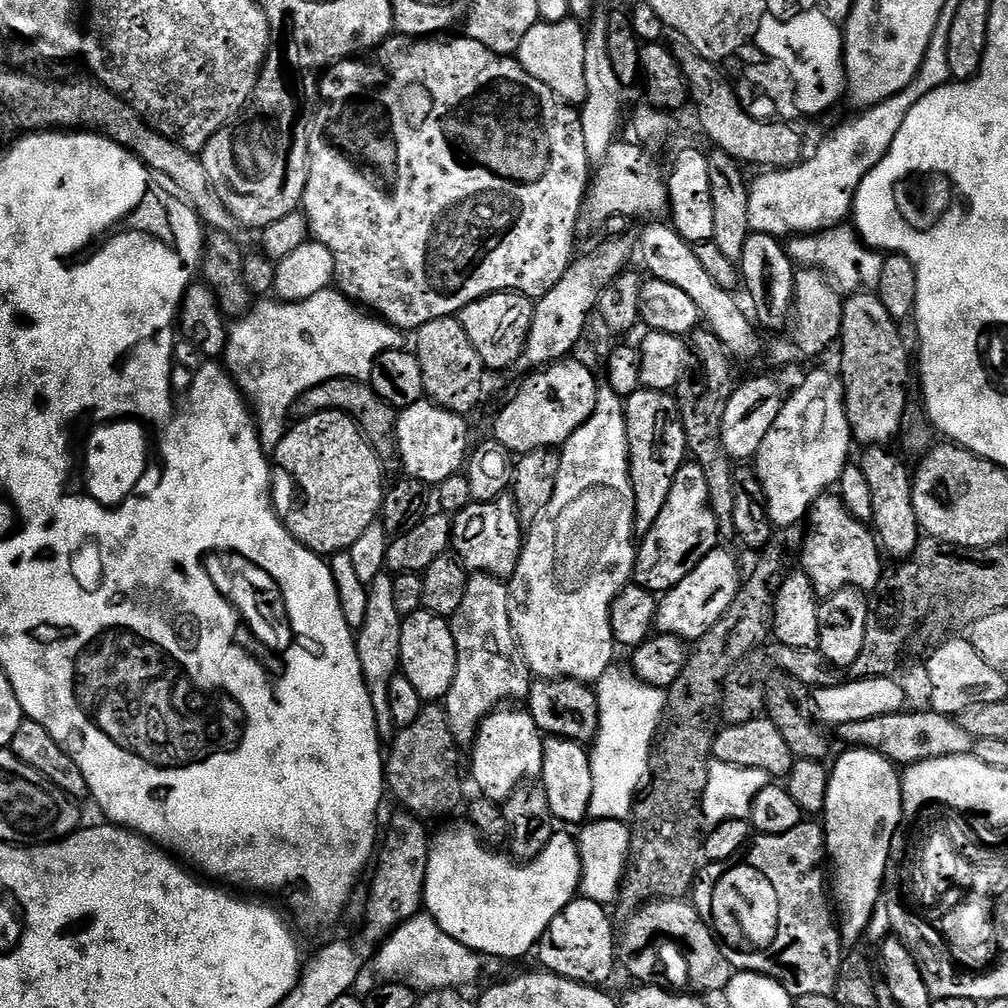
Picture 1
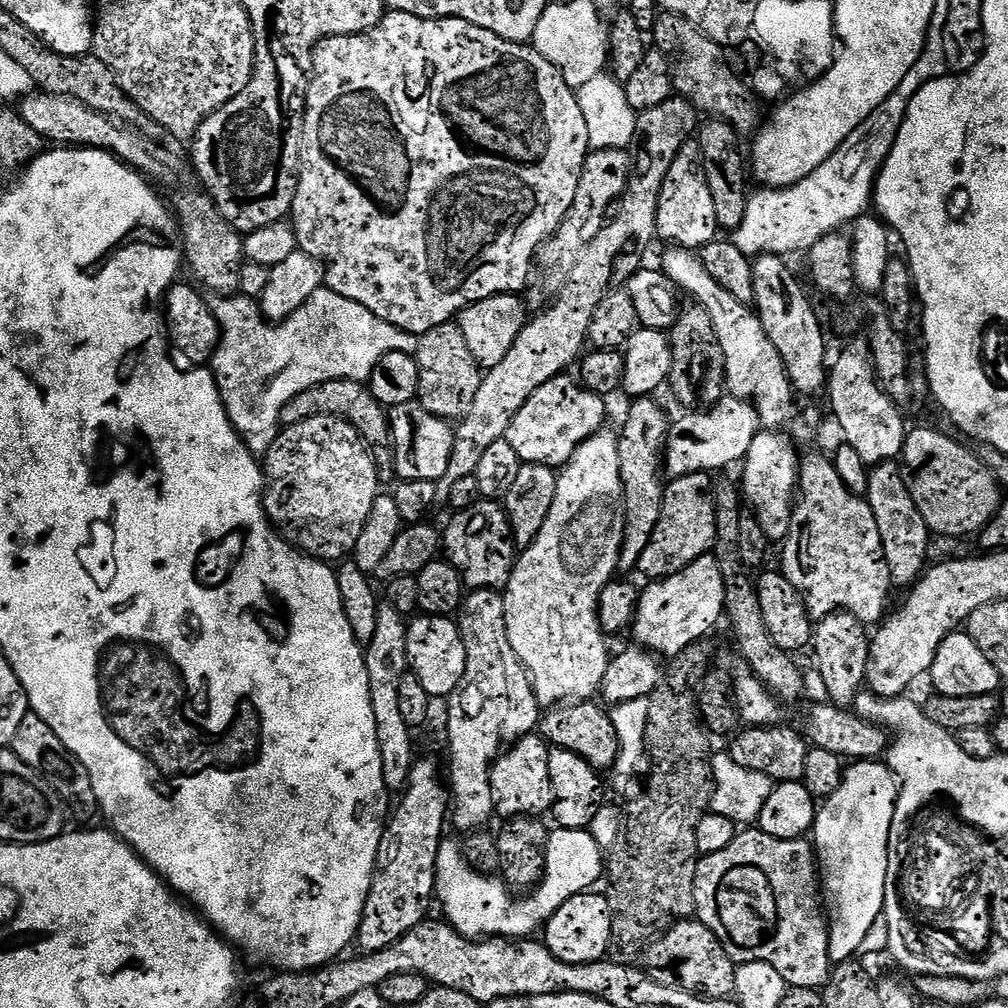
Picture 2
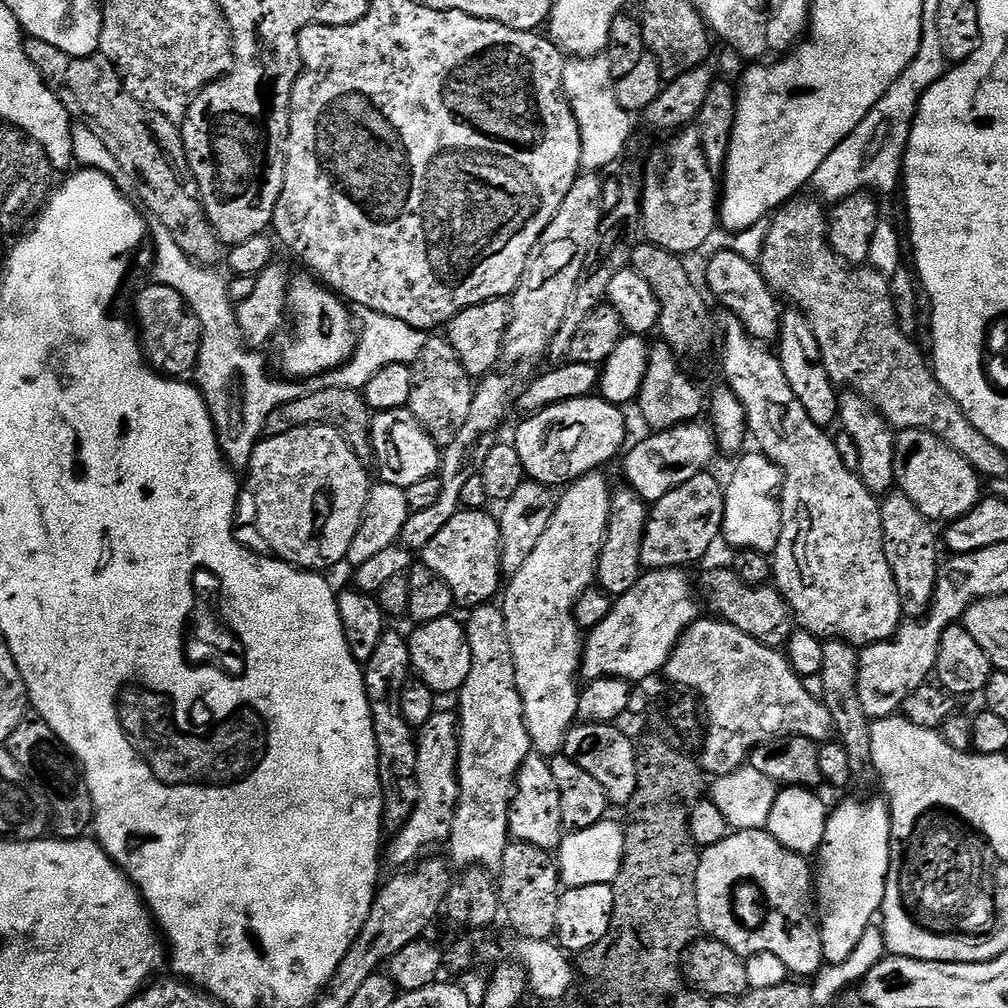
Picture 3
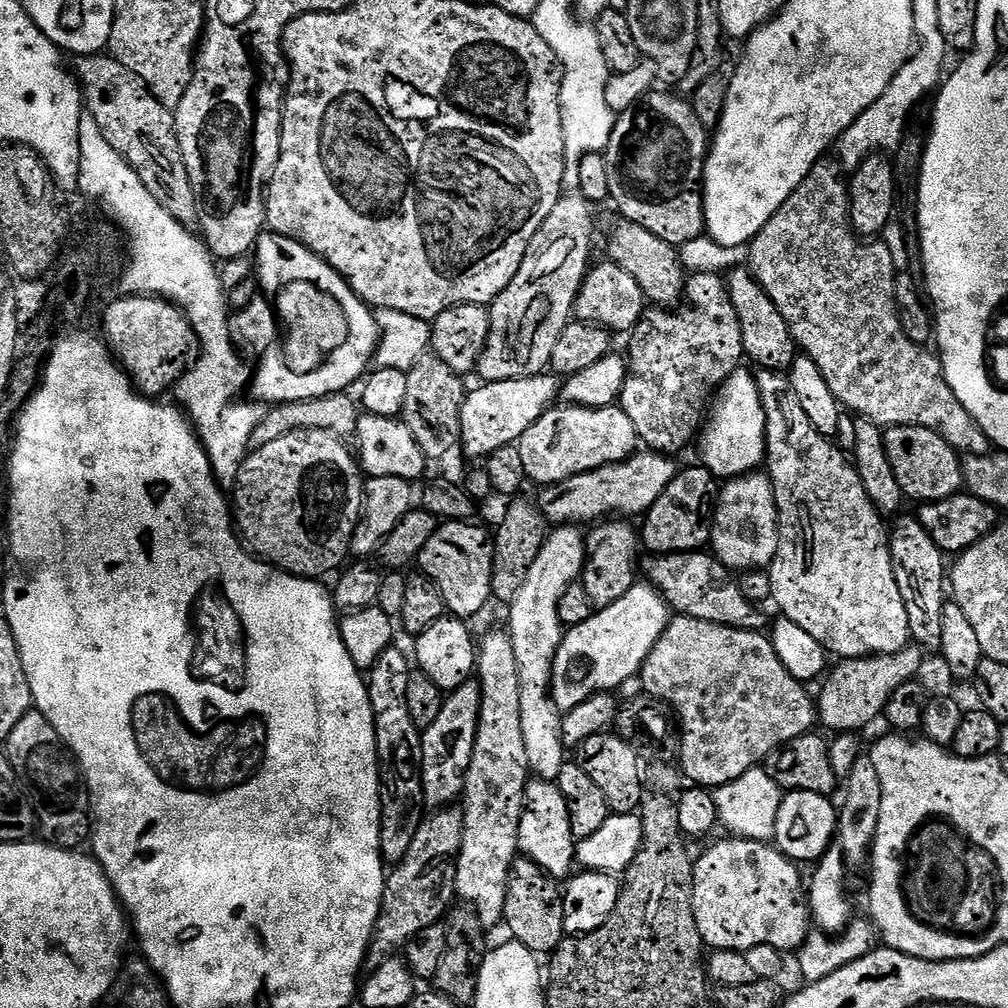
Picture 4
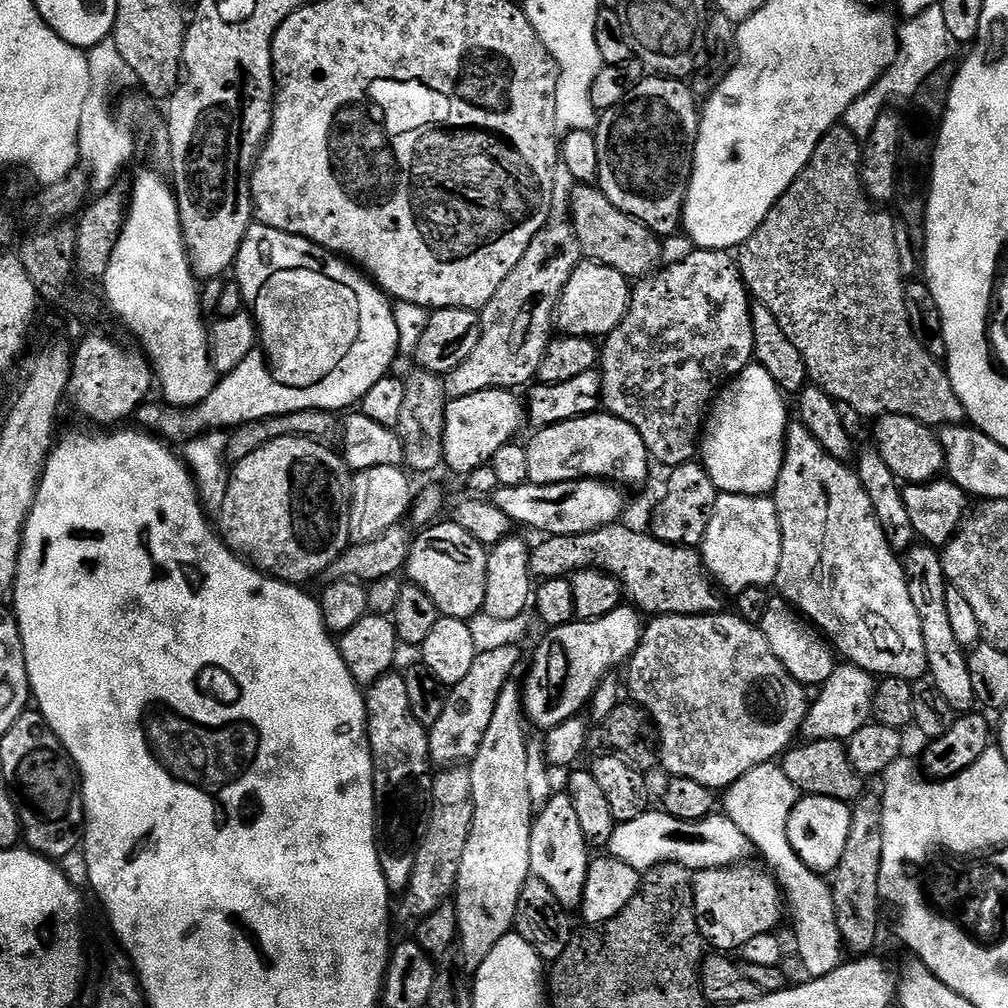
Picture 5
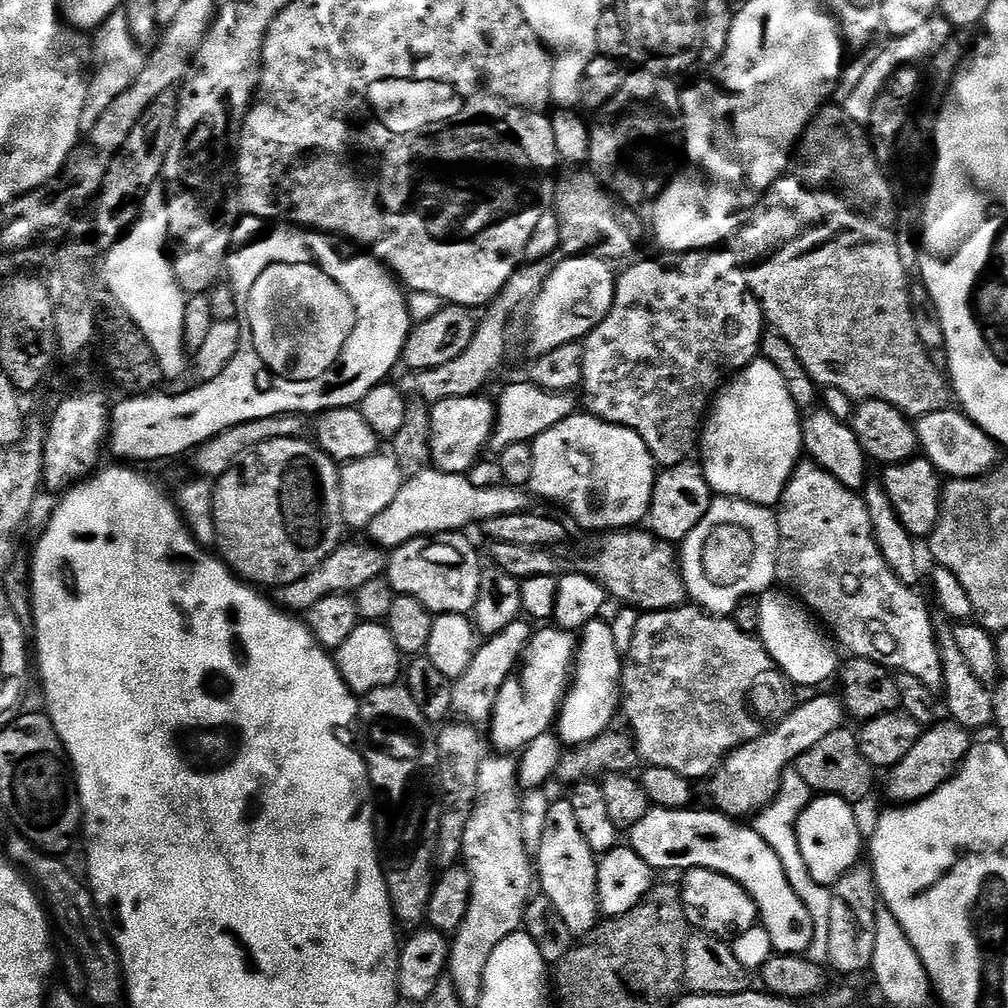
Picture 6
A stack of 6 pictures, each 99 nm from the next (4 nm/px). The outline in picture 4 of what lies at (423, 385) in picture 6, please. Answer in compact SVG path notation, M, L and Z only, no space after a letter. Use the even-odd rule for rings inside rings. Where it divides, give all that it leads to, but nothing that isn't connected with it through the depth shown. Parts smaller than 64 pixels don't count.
M579 194L561 195L559 202L550 210L550 218L542 222L538 234L530 242L526 254L522 258L522 266L518 266L518 274L498 294L490 305L490 334L478 365L480 380L493 384L507 380L521 380L527 376L541 375L551 365L554 346L562 330L574 319L576 299L584 285L584 278L588 275L592 256L592 211L593 205Z

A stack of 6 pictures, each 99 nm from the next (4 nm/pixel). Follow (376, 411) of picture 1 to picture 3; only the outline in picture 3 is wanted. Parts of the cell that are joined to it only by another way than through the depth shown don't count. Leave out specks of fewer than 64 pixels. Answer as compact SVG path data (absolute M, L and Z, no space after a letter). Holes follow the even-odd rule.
M327 388L317 392L308 392L304 396L294 398L294 402L286 402L266 418L265 433L268 436L290 434L290 430L298 430L315 424L329 424L348 439L348 445L356 451L356 457L365 462L375 461L378 452L372 449L372 428L374 432L374 412L369 408L363 395L354 388Z

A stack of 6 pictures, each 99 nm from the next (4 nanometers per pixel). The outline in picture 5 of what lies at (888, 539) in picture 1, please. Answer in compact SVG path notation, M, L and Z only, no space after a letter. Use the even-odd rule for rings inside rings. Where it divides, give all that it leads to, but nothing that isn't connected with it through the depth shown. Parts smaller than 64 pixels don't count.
M913 546L903 553L902 563L908 579L910 602L914 602L914 610L918 610L918 622L922 622L922 643L926 645L930 683L938 690L938 694L946 698L946 702L950 702L956 713L971 713L977 707L978 701L970 679L968 652L954 635L950 613L946 610L946 594L950 585L944 576L941 553L935 548Z

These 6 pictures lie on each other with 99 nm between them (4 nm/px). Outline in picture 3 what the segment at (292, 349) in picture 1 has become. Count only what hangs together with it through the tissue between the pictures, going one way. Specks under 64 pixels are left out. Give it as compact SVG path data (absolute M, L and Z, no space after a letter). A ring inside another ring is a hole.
M156 224L150 235L154 241L155 283L178 290L178 294L186 298L186 302L204 327L204 346L198 365L198 387L208 403L220 448L233 469L244 470L251 464L256 446L265 435L266 418L270 418L270 414L274 414L278 406L294 402L294 398L304 396L308 392L327 388L362 390L368 385L370 378L378 374L378 370L391 364L412 366L423 357L426 336L421 329L406 326L406 322L398 322L398 318L361 311L358 316L358 343L347 364L325 372L323 376L311 377L307 383L293 382L288 378L275 380L268 373L267 362L256 353L259 351L253 350L244 338L236 317L236 304L228 296L225 277L220 277L211 267L191 260L182 250L182 246L174 242L166 226Z

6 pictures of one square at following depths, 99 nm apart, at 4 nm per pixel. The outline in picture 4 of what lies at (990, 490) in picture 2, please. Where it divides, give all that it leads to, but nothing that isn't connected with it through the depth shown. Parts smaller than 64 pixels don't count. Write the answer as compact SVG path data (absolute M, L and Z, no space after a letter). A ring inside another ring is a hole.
M909 424L891 425L885 429L884 445L887 457L894 467L898 484L907 499L928 503L931 500L945 500L957 495L965 487L964 465L961 453L929 427L910 426Z

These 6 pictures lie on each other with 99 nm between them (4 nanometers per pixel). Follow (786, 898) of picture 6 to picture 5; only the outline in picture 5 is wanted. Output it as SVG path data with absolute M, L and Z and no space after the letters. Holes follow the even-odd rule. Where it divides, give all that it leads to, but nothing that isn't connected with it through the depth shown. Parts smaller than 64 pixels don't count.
M649 810L630 822L617 824L614 834L606 846L606 852L607 855L626 862L626 866L634 866L634 870L641 874L649 872L658 864L667 863L680 864L683 868L697 873L703 872L705 868L727 868L747 861L750 845L748 839L742 834L742 830L738 830L738 826L734 826L734 822L729 816L713 814L698 822L682 822L663 810L656 810L656 812Z

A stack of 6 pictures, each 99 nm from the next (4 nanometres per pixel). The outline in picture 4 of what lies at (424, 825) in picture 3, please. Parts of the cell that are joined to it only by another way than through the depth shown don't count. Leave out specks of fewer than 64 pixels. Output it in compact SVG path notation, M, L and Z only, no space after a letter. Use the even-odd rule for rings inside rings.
M471 679L445 697L437 721L422 732L420 781L424 787L424 803L429 809L439 810L455 805L463 797L464 780L468 776L479 725L480 685L475 679Z

